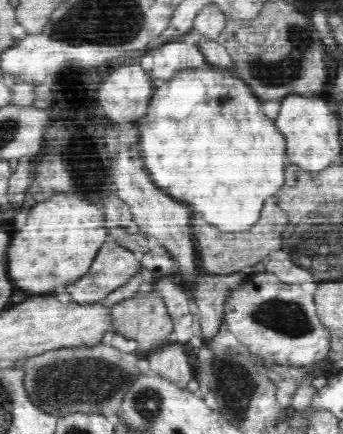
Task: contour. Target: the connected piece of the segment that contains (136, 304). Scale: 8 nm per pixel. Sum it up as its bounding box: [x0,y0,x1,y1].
[112,289,174,355]

